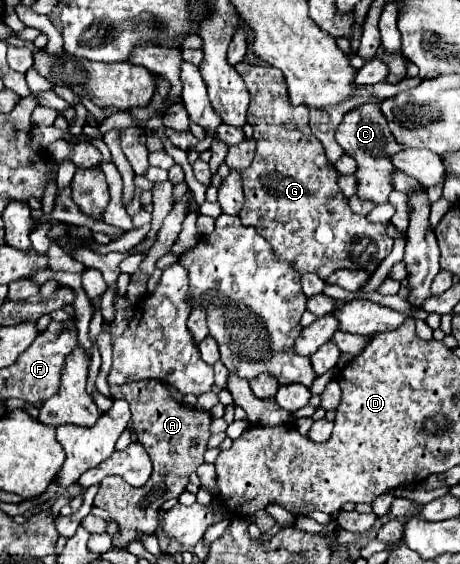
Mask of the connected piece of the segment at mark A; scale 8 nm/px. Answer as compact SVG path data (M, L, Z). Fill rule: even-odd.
M136 381L124 385L110 385L112 399L126 399L132 409L130 431L136 435L136 441L148 451L152 459L152 475L146 485L132 487L120 477L106 477L100 483L94 505L102 507L110 513L114 521L118 521L120 533L114 535L114 547L126 547L136 535L154 533L158 527L160 505L168 499L178 499L186 485L190 483L190 475L196 471L200 463L204 463L204 453L208 449L210 439L210 423L212 415L208 411L186 407L178 403L170 391L160 381ZM196 441L196 447L190 443Z

